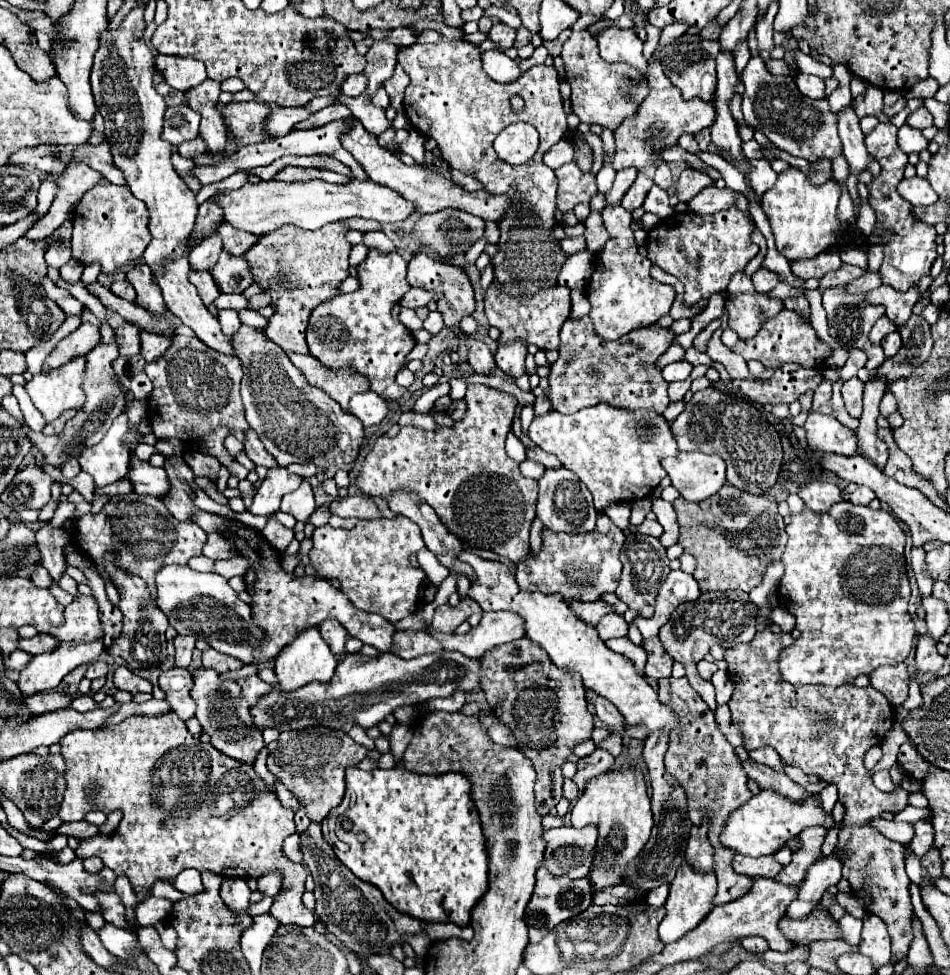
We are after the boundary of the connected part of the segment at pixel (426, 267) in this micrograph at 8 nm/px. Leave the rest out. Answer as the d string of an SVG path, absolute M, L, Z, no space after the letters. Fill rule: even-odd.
M418 252L418 254L414 254L414 258L408 264L408 282L410 282L410 286L416 286L416 288L434 290L436 292L438 310L444 316L444 324L448 328L452 328L456 334L462 334L462 330L458 328L460 318L474 312L474 292L472 292L470 280L464 274L464 270L460 270L460 268L456 268L452 264L436 262L430 256L426 256L424 252Z

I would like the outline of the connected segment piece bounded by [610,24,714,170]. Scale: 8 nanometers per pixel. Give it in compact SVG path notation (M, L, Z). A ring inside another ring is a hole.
M647 24L647 40L643 45L643 54L648 62L647 79L650 92L644 102L638 106L636 114L628 116L616 130L616 152L610 160L614 170L630 168L634 166L636 170L642 170L646 166L658 166L662 160L662 150L678 144L678 138L682 134L696 134L704 126L714 124L714 106L712 102L702 102L700 98L692 100L682 100L680 92L670 84L670 80L664 76L662 65L653 59L653 54L660 40L661 30Z

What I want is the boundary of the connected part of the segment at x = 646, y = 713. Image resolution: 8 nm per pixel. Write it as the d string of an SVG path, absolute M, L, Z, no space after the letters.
M464 550L460 554L462 562L468 562L476 572L476 582L472 582L472 588L468 596L480 604L486 612L514 612L522 616L524 620L524 636L536 642L540 648L544 648L550 656L550 660L568 672L580 674L586 688L594 690L596 694L608 698L618 712L624 718L624 726L646 726L648 736L654 732L674 732L680 730L678 716L670 706L664 706L658 702L658 694L648 686L644 676L640 676L634 670L634 664L622 656L614 654L606 648L606 644L598 638L594 626L584 624L580 618L576 618L564 598L560 594L542 594L542 592L524 592L518 588L514 576L508 572L508 566L502 562L482 560L474 556L472 552Z

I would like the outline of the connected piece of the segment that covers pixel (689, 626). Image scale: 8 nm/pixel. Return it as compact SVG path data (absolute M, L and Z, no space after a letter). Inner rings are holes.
M724 590L724 592L706 592L700 594L698 600L694 602L684 602L678 606L668 622L660 628L660 642L664 644L666 652L676 660L682 662L686 668L686 678L690 680L690 686L702 696L702 700L710 706L712 712L716 712L718 704L714 700L714 686L712 682L700 678L696 664L708 654L710 646L714 644L728 644L732 638L740 636L742 642L750 642L756 634L756 606L748 602L748 594L740 590Z

